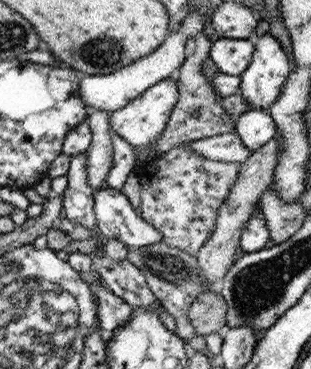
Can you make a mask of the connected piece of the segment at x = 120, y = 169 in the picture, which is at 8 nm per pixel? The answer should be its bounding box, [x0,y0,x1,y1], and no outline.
[106,134,138,189]

